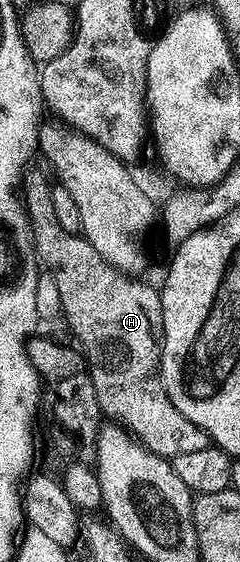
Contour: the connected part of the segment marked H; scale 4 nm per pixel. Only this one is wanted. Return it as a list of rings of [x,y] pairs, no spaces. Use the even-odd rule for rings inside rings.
[[[30,171],[23,180],[23,203],[25,216],[29,219],[29,229],[33,235],[33,248],[37,252],[40,267],[49,272],[55,280],[62,302],[63,320],[69,323],[74,338],[78,340],[76,343],[79,345],[81,355],[85,357],[91,382],[95,386],[95,398],[99,398],[102,413],[120,427],[132,432],[147,450],[164,456],[170,462],[179,454],[191,454],[194,450],[210,447],[208,434],[199,426],[195,426],[191,418],[183,418],[183,414],[175,410],[161,381],[160,291],[108,264],[103,254],[99,254],[99,250],[95,250],[95,246],[91,246],[91,242],[87,242],[84,236],[65,233],[55,218],[52,198],[54,185],[50,177],[48,175],[45,177],[41,172],[32,172]]]

